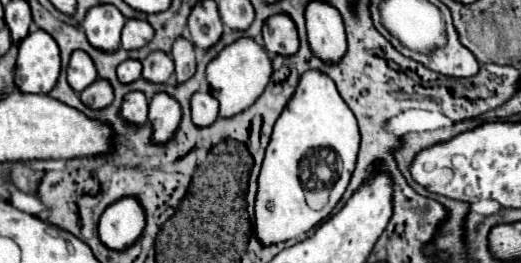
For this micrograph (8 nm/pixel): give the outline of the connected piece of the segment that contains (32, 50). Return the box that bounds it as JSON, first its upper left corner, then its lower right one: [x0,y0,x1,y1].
[17,27,61,93]

